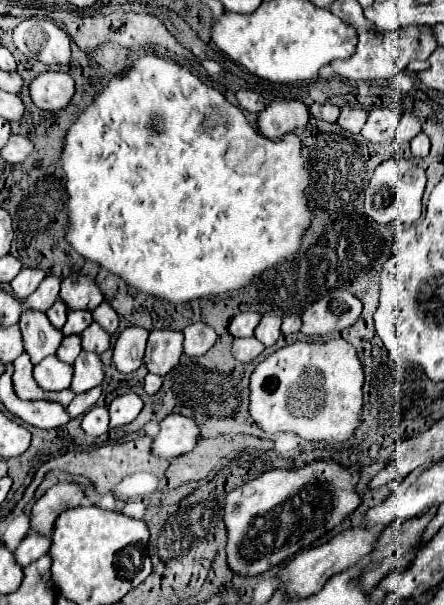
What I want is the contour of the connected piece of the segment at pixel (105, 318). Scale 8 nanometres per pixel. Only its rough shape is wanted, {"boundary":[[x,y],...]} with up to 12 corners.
{"boundary":[[103,301],[93,319],[107,331],[115,333],[119,317],[115,309]]}

